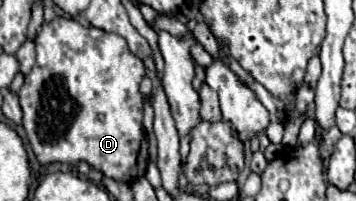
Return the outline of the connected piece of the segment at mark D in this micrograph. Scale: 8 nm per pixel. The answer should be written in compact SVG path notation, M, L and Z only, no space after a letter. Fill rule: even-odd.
M56 16L50 24L44 24L36 38L36 64L24 78L24 86L18 94L22 126L36 160L40 164L88 162L106 178L126 184L142 178L150 162L142 126L142 94L138 90L144 74L142 60L128 50L124 38L118 34L104 32L94 26L86 28L76 20L66 20L62 16Z

